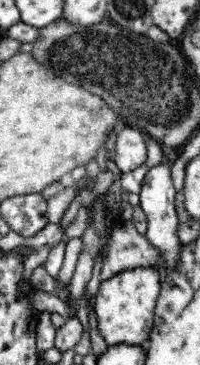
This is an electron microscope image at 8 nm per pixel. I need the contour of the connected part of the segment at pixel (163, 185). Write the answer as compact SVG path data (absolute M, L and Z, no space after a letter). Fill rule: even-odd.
M165 157L160 164L150 166L139 193L140 207L147 216L148 228L145 232L146 238L148 238L160 252L163 252L163 260L165 260L165 262L161 267L162 272L176 268L176 264L178 264L178 252L180 252L180 248L182 248L180 239L176 237L176 230L178 230L178 224L180 224L182 219L179 219L176 213L174 200L176 200L177 192L171 177L171 165Z

